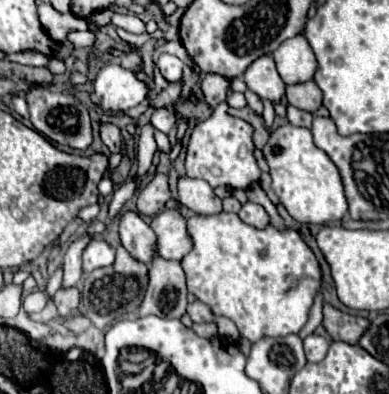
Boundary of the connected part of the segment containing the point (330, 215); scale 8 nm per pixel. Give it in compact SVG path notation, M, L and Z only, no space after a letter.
M282 124L272 130L272 136L262 152L270 166L272 190L294 220L302 224L328 224L346 216L348 202L340 172L328 154L314 146L310 130Z

